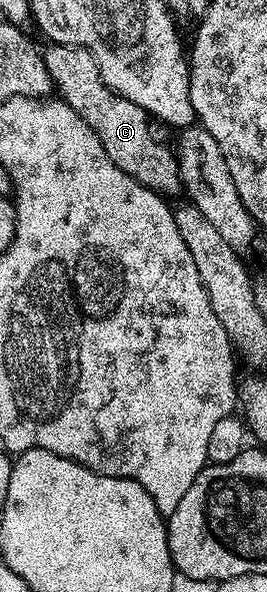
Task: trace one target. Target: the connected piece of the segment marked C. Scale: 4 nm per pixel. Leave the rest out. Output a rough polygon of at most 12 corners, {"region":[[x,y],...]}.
{"region":[[48,43],[58,99],[125,174],[179,192],[179,161],[152,117],[101,78],[97,58]]}

